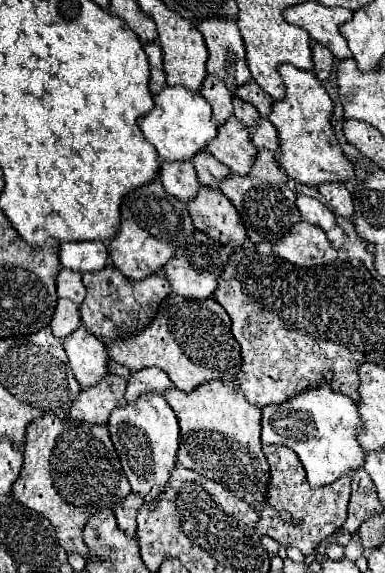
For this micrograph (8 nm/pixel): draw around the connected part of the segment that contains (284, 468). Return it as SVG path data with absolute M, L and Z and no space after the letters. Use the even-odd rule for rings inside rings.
M269 445L267 447L267 459L271 463L271 485L269 485L269 497L267 497L267 509L261 513L255 533L259 535L269 535L277 539L285 547L299 547L299 551L309 557L315 553L315 547L331 535L335 529L339 529L345 519L347 519L347 501L349 501L349 483L351 477L341 477L339 481L327 485L327 487L312 488L305 479L303 465L299 457L287 449L287 447L277 447ZM279 511L289 511L291 519L283 521L279 517ZM293 519L303 519L303 521ZM301 524L301 527L293 527Z

